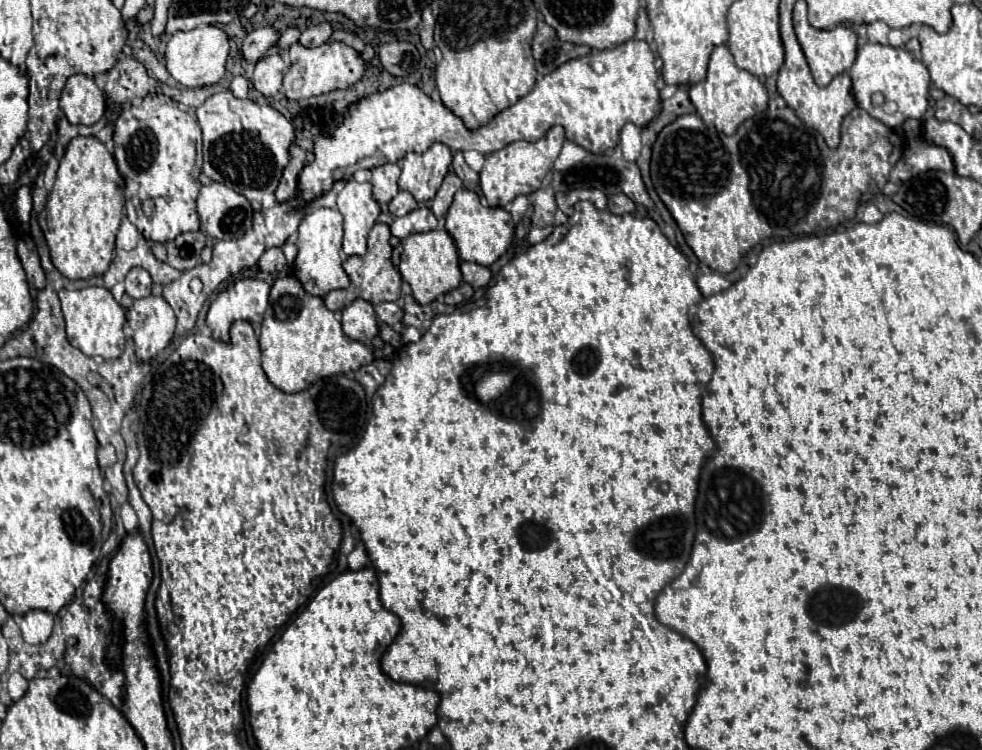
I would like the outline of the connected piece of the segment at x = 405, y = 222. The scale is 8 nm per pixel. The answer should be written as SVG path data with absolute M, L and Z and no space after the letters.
M402 216L402 218L396 218L392 224L390 224L390 230L396 238L406 238L412 234L412 222L408 216Z

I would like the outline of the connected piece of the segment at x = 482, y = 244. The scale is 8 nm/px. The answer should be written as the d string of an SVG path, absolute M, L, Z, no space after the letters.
M458 190L456 196L454 196L454 202L452 202L452 206L448 208L448 214L446 214L446 232L454 238L454 244L456 244L462 260L476 262L476 264L482 264L482 266L490 266L510 246L514 226L512 226L510 214L504 208L482 206L476 192Z

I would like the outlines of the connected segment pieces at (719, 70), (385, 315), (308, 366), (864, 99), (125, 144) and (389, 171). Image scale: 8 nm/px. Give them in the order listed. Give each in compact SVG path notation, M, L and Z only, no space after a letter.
M724 44L714 48L710 62L708 62L708 76L702 82L692 84L688 88L688 94L690 94L692 104L696 106L698 116L706 124L710 122L710 126L722 130L728 136L732 136L744 120L754 118L756 114L762 114L768 106L766 86L754 74L738 68L734 64L734 56L730 54L728 46L724 46Z
M382 302L382 304L376 304L376 314L380 318L380 322L388 324L388 326L400 326L402 324L402 318L404 318L404 310L396 304L396 302Z
M280 274L272 284L268 314L262 322L260 348L262 368L268 380L286 394L302 392L326 376L356 372L360 366L374 360L372 348L350 340L342 332L334 312L324 306L322 298L310 296L300 280L290 274Z
M872 42L860 46L856 60L850 68L850 78L858 106L890 128L902 126L902 122L908 118L920 120L928 108L928 70L918 58L914 58L914 54L906 52L904 48L882 46Z
M146 96L140 104L132 104L122 110L114 124L114 158L118 164L118 172L124 180L124 196L126 196L126 216L138 228L138 232L152 242L166 244L174 240L178 234L200 230L200 216L196 212L196 198L202 188L198 178L202 172L203 144L202 130L198 120L194 120L188 112L180 110L174 100L168 96Z
M382 164L372 168L372 194L378 204L388 204L398 194L398 164Z

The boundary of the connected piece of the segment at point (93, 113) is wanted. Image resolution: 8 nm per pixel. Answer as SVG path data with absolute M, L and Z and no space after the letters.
M74 74L68 78L62 96L60 108L72 124L96 124L106 112L104 92L96 82L84 74Z

